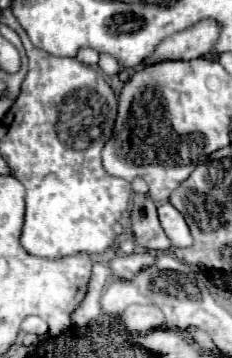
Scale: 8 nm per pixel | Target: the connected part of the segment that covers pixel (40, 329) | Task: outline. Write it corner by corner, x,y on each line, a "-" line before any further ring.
32,315
32,317
26,317
22,321
22,331
24,333
34,333
34,335
46,335
48,333
48,325
46,325
44,319

